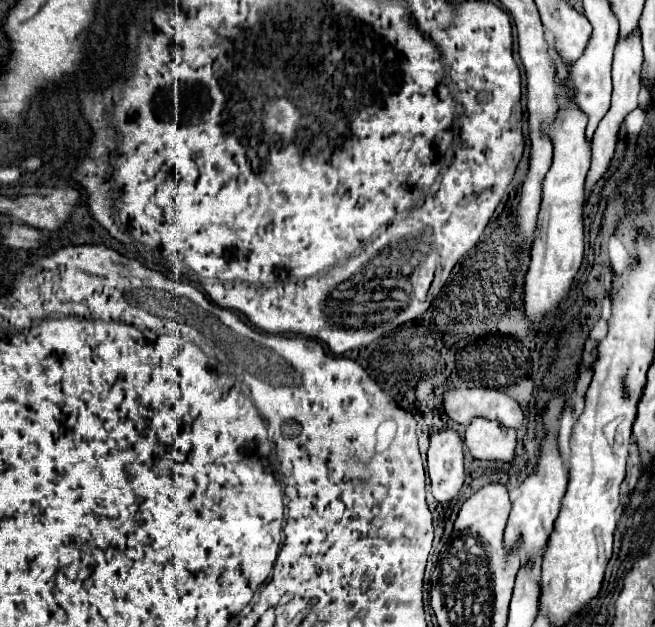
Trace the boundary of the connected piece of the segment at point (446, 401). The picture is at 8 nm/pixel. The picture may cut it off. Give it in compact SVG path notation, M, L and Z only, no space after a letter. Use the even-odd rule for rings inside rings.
M450 388L442 394L442 408L450 420L462 426L468 426L472 416L490 416L514 430L524 422L518 402L492 388Z

